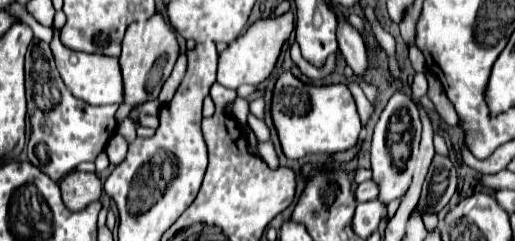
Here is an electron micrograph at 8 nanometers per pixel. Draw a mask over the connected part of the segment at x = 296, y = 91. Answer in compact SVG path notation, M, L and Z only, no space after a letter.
M289 71L281 73L275 83L271 115L279 133L283 153L289 159L301 159L309 153L341 153L353 149L363 129L355 99L345 85L311 87L295 79Z

